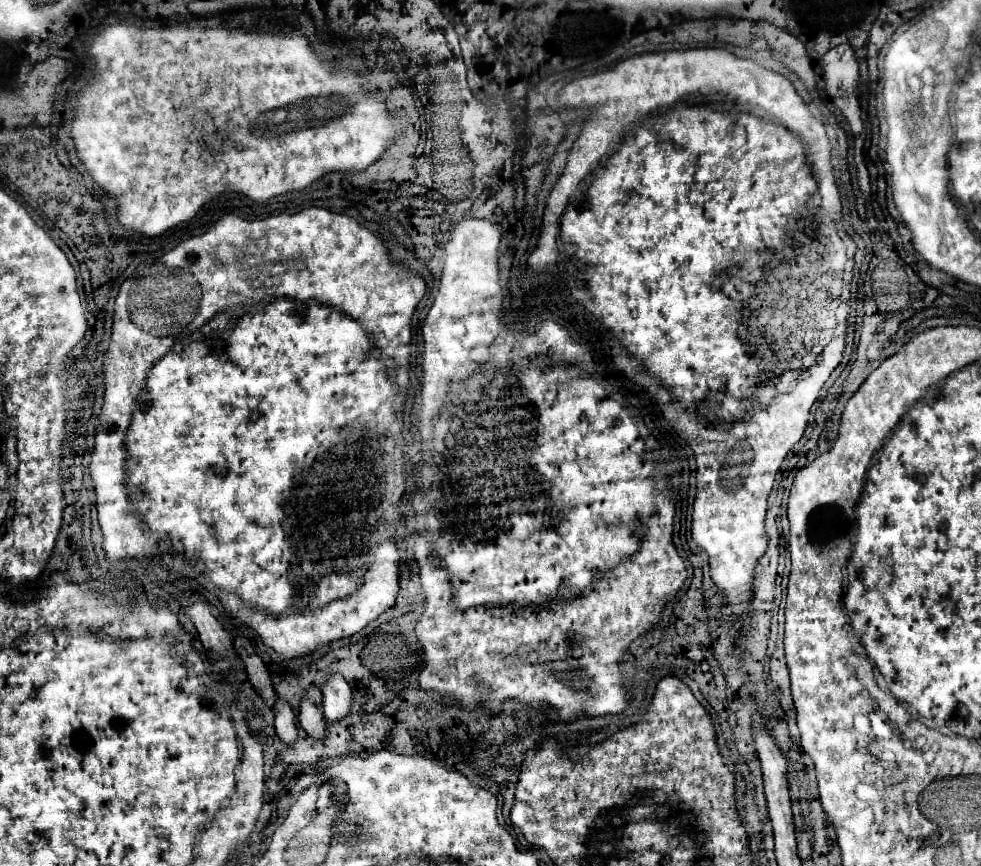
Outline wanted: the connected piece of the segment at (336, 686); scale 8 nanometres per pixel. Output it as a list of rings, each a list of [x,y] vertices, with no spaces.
[[[332,674],[328,684],[322,688],[324,714],[330,722],[344,720],[352,710],[352,688],[340,674]]]

